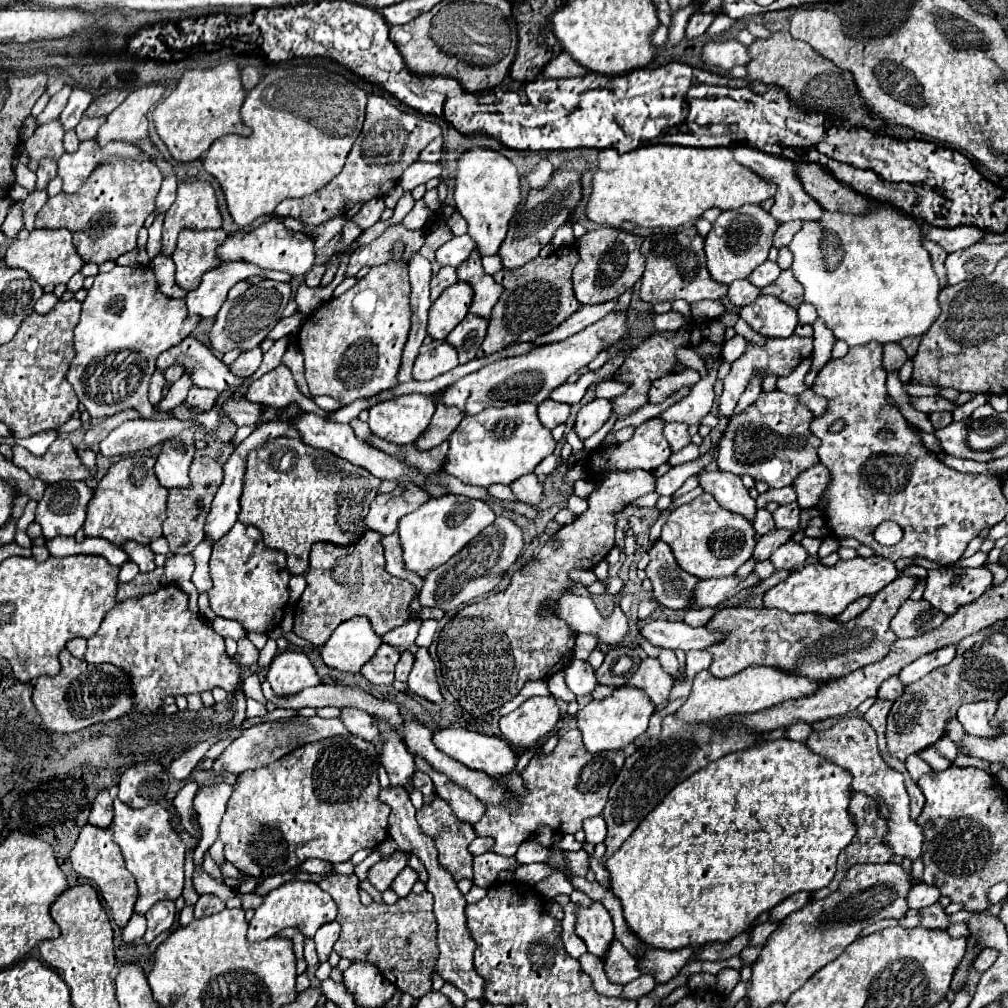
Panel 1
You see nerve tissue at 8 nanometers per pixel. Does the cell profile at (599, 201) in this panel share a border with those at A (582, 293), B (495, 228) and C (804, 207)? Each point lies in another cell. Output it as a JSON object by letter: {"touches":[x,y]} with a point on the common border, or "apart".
{"A":{"touches":[613,226]},"B":"apart","C":{"touches":[754,172]}}

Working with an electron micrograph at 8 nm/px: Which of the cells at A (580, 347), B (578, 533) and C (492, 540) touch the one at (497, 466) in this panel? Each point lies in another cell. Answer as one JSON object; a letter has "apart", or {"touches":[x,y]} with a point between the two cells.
{"A":{"touches":[500,407]},"B":"apart","C":"apart"}

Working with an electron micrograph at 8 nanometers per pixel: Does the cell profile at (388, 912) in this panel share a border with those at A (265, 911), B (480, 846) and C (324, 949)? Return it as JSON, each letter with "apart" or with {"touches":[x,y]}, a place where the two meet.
{"A":{"touches":[331,897]},"B":"apart","C":{"touches":[338,935]}}

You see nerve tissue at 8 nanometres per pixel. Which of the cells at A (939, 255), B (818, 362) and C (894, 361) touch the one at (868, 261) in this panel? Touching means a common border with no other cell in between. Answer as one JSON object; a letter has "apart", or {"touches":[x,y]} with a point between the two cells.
{"A":{"touches":[931,263]},"B":{"touches":[828,327]},"C":{"touches":[890,342]}}

